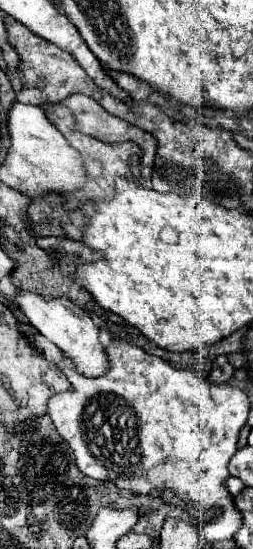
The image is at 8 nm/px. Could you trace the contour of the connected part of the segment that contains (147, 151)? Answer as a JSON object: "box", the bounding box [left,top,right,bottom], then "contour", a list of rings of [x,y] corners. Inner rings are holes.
{"box":[61,94,157,178],"contour":[[[71,94],[61,102],[61,106],[71,110],[73,118],[75,118],[77,132],[83,132],[83,134],[93,136],[97,140],[103,140],[107,144],[135,142],[145,156],[145,160],[141,156],[139,176],[147,178],[147,174],[141,172],[143,162],[147,166],[153,166],[153,158],[155,158],[155,150],[157,150],[157,140],[149,132],[145,132],[133,124],[127,124],[125,120],[121,122],[121,118],[111,116],[103,106],[99,106],[91,96],[85,96],[85,94]],[[119,134],[121,134],[121,138],[119,138]]]}

